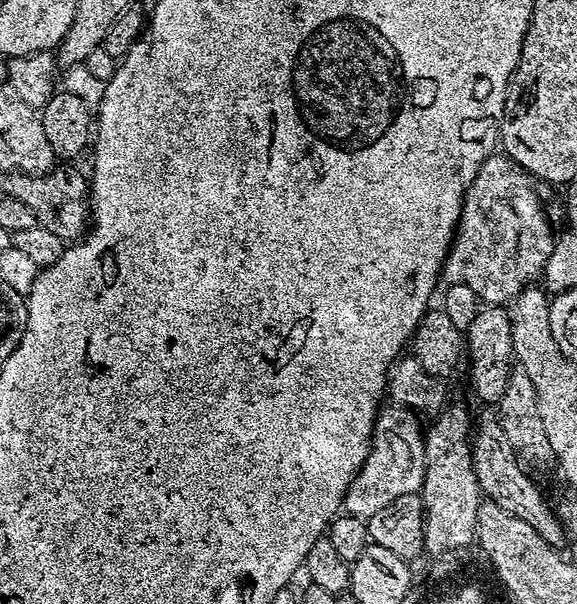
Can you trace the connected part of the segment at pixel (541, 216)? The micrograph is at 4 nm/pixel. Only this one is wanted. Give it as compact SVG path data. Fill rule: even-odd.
M497 151L491 153L488 158L482 163L482 167L478 171L478 175L473 179L471 187L468 189L468 193L464 196L464 210L460 213L460 224L457 228L455 238L452 242L452 247L449 250L448 258L444 261L444 267L442 270L442 277L448 285L462 284L466 287L470 287L470 291L474 291L480 296L481 302L484 305L502 305L507 306L509 303L515 302L516 296L523 291L523 289L529 288L533 284L532 281L541 276L546 267L546 259L550 259L550 251L554 251L554 247L557 243L557 238L552 237L552 225L548 222L548 217L544 214L544 205L540 202L540 193L536 190L537 182L534 180L531 173L523 169L517 161L513 161L507 153L503 151Z

